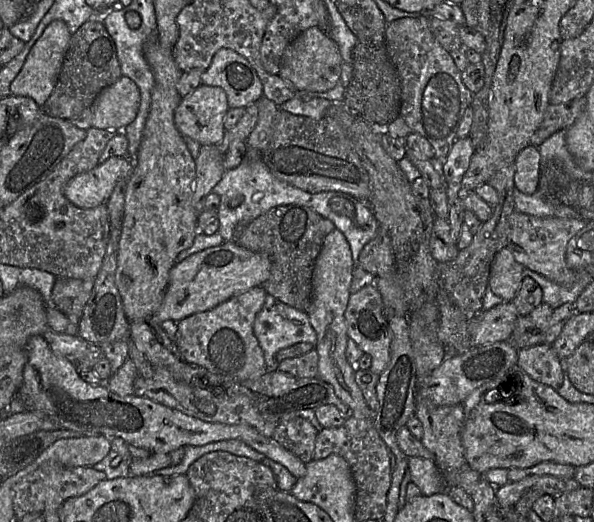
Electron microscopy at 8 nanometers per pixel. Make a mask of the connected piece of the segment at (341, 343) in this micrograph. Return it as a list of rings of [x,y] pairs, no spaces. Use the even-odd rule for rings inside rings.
[[[335,228],[325,237],[315,261],[311,301],[304,312],[308,315],[317,335],[315,346],[319,357],[317,378],[333,387],[336,395],[351,410],[352,416],[359,419],[372,419],[375,422],[375,411],[367,405],[363,393],[355,381],[357,369],[346,358],[348,335],[344,315],[351,295],[353,271],[354,264],[350,245],[341,231]]]

